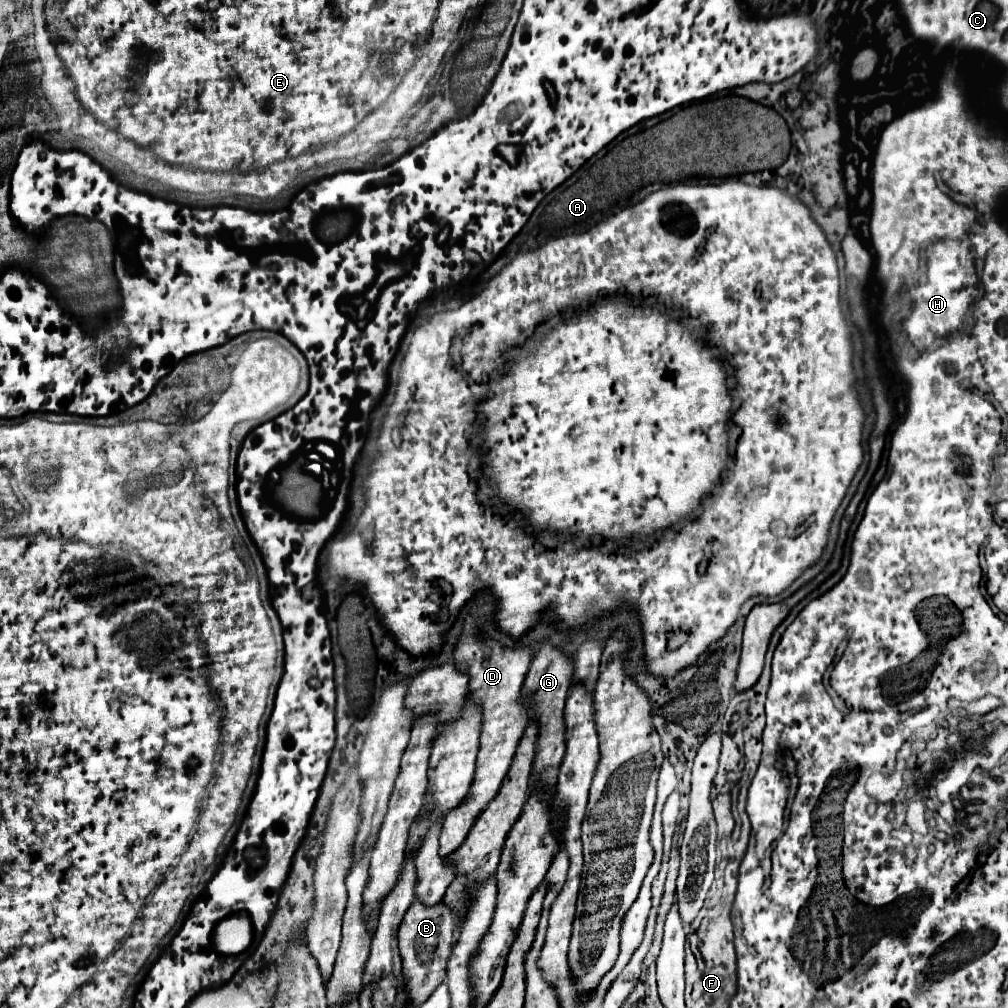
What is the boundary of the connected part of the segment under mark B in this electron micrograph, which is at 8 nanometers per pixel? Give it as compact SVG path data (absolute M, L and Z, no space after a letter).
M413 902L405 912L405 918L399 926L399 950L403 958L403 978L407 984L409 1000L417 1006L425 1002L431 992L445 978L445 964L453 946L453 914L445 902L437 906L425 906L423 902Z

